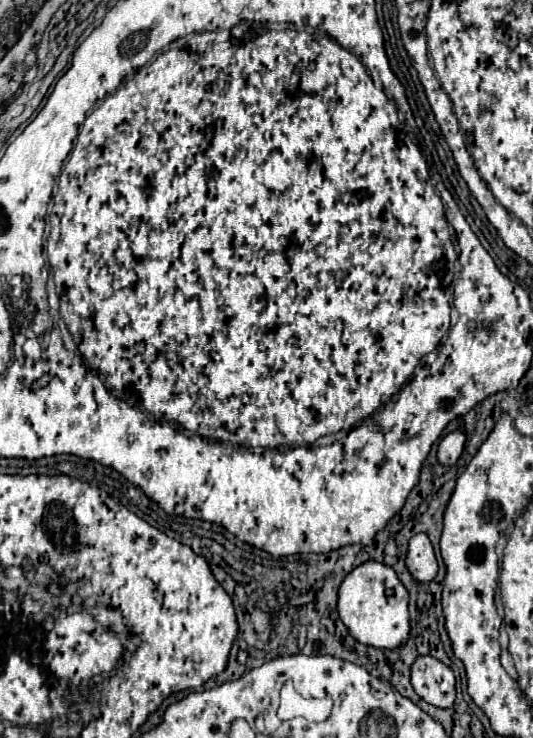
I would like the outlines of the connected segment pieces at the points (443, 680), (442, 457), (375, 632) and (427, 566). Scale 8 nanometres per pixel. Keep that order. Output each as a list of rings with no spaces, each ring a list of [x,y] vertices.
[[[419,656],[411,670],[415,692],[437,708],[449,708],[455,702],[455,676],[449,666],[433,656]]]
[[[455,430],[455,432],[449,432],[441,444],[439,444],[439,450],[437,450],[437,460],[443,464],[443,466],[455,466],[461,452],[465,448],[465,432],[463,430]]]
[[[369,560],[353,568],[339,588],[337,610],[351,636],[365,646],[395,650],[409,640],[409,592],[387,564]]]
[[[417,534],[409,542],[407,568],[417,582],[431,582],[437,576],[437,560],[427,534]]]

